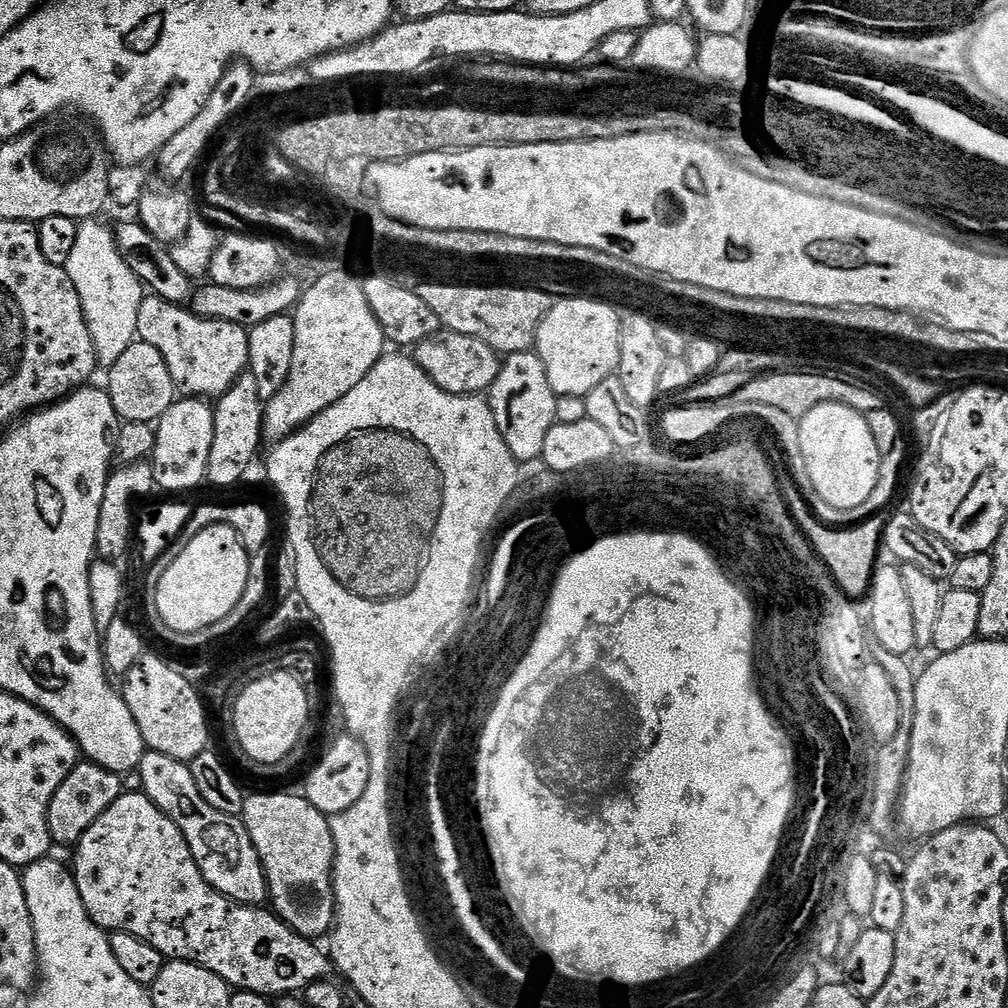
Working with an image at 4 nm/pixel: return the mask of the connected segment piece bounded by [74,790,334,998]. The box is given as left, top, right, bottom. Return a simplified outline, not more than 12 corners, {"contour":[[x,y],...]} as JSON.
{"contour":[[125,791],[74,845],[99,928],[269,998],[329,953],[202,878]]}

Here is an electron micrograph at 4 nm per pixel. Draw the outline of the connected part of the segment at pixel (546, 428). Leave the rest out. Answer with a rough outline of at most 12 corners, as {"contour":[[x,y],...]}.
{"contour":[[535,351],[513,352],[490,389],[517,462],[539,461],[556,392]]}

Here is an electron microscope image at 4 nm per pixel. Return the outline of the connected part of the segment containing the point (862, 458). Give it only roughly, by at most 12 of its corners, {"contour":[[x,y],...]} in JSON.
{"contour":[[823,404],[799,417],[812,491],[833,513],[877,495],[867,415]]}

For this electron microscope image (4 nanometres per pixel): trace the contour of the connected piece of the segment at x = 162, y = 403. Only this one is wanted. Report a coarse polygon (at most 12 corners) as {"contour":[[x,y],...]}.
{"contour":[[129,343],[107,369],[124,422],[152,424],[178,399],[166,358]]}

